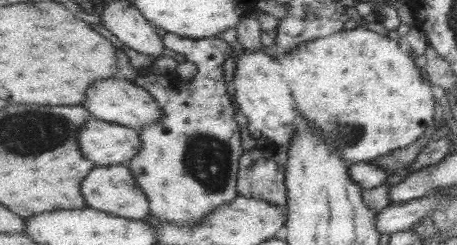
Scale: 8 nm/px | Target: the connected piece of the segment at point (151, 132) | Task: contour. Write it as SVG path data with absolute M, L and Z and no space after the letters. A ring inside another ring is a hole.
M165 32L162 38L167 49L183 54L187 62L197 65L198 72L191 81L185 83L185 80L179 81L173 75L167 79L161 74L137 70L133 81L155 96L161 108L165 110L165 117L159 123L138 130L143 141L143 151L137 157L133 157L127 165L149 196L152 217L159 221L167 221L169 225L195 227L203 223L203 219L209 217L216 209L222 208L239 196L239 161L246 151L241 145L243 141L239 133L240 125L235 121L237 105L235 101L231 101L229 87L225 81L225 61L231 55L233 47L217 37L194 40Z

